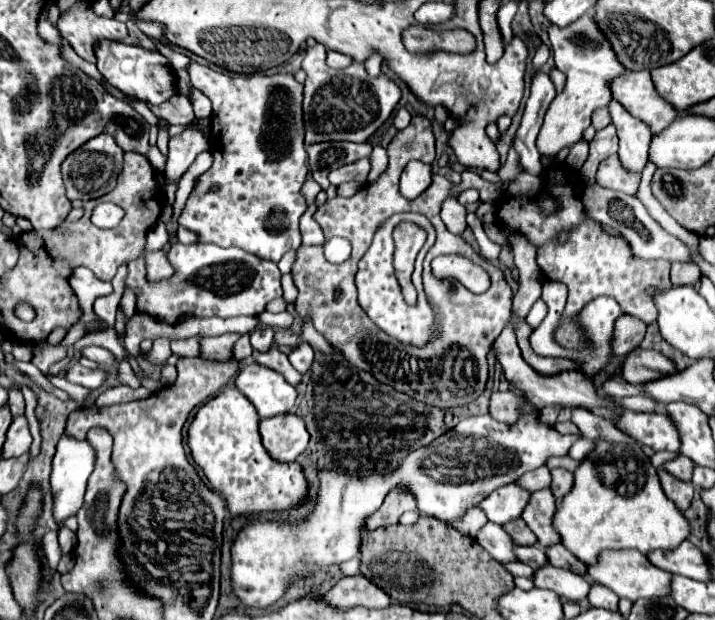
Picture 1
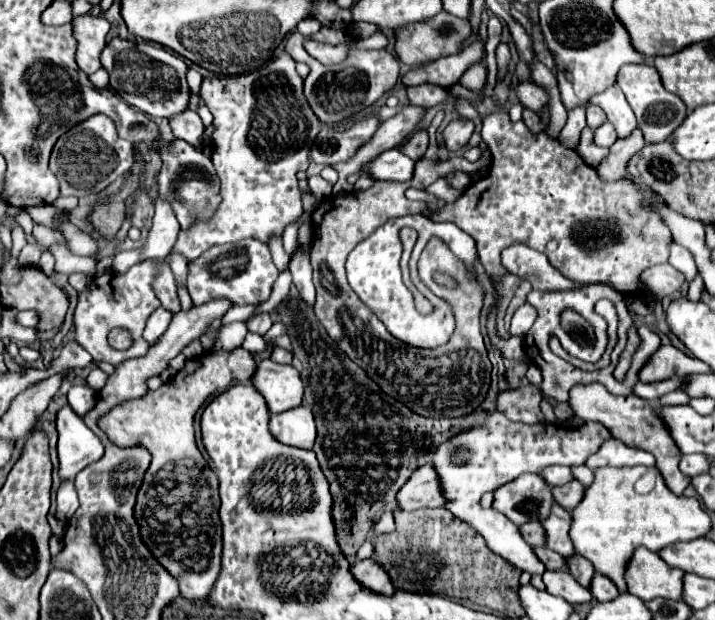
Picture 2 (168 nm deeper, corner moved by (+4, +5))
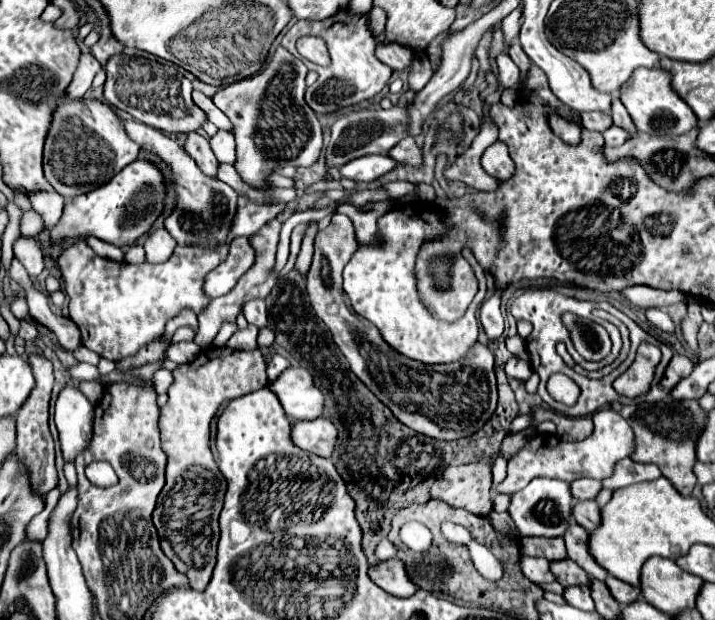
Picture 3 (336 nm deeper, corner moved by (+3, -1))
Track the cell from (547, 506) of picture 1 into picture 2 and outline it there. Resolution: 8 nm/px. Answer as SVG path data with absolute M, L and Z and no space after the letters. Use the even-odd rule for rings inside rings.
M554 505L548 521L542 523L546 529L546 547L554 549L562 557L576 555L576 549L574 549L570 535L568 535L570 523L572 523L572 515L566 509L562 509L560 505Z

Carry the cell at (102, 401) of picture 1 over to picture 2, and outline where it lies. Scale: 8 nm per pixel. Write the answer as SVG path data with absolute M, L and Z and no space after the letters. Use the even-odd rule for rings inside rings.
M94 367L92 371L90 371L90 375L88 375L88 385L94 389L94 391L100 391L102 387L104 387L104 383L106 383L106 379L108 379L108 375L104 373L104 371L100 371L98 367Z

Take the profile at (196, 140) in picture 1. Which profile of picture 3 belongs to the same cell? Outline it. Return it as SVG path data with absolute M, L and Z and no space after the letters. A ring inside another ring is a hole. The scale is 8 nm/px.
M159 227L153 233L149 233L143 247L145 247L145 259L149 263L163 263L175 251L177 243L175 243L175 239L169 235L169 231L165 227Z

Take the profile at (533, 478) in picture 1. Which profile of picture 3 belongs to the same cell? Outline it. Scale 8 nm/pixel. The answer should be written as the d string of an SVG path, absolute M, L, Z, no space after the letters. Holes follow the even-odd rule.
M575 479L569 487L571 487L571 495L575 499L583 501L583 499L595 499L595 495L601 489L601 483L593 481L593 479Z

